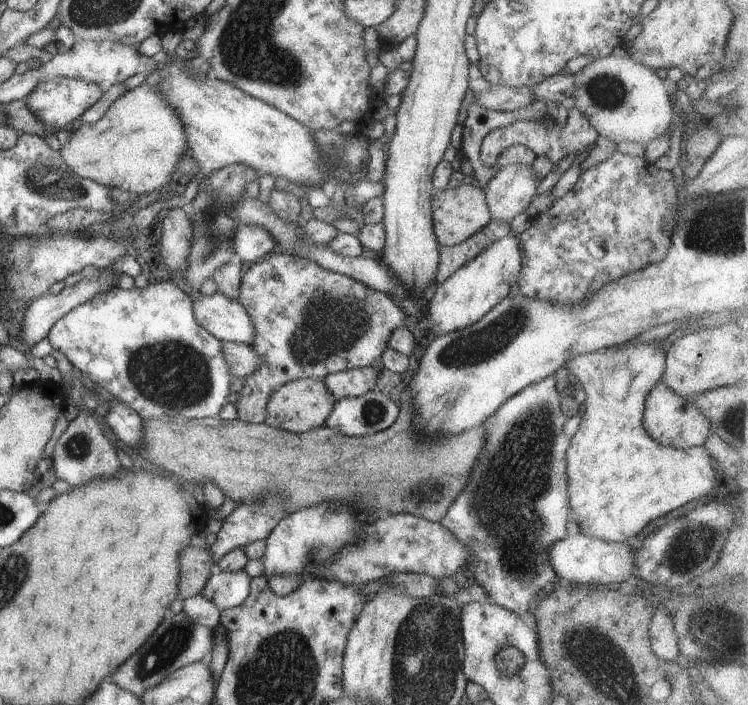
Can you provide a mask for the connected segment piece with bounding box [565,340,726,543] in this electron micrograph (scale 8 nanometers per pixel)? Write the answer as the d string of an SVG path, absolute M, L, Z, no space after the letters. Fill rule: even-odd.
M654 340L652 342L641 342L628 346L621 346L619 348L610 347L608 349L600 349L591 353L583 354L582 356L572 356L566 362L565 373L571 373L578 378L582 390L586 393L586 400L583 402L585 414L581 417L579 428L574 436L571 438L570 446L566 452L566 476L568 476L568 502L570 502L569 516L576 520L576 524L580 529L580 533L590 538L600 539L606 542L625 543L628 538L636 536L643 530L650 522L666 516L668 512L684 506L687 502L692 502L706 496L708 494L717 494L726 490L726 487L720 478L716 464L710 458L710 453L706 452L703 446L694 448L687 448L686 450L672 448L672 446L662 446L658 444L657 440L650 438L648 432L644 428L643 412L644 403L648 392L650 392L658 383L661 382L665 370L665 358L667 355L666 345L664 340Z

